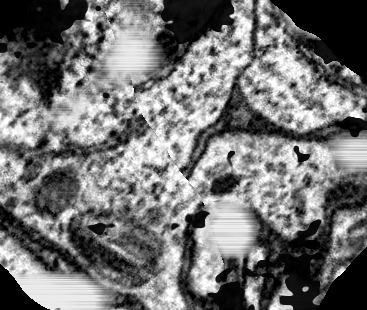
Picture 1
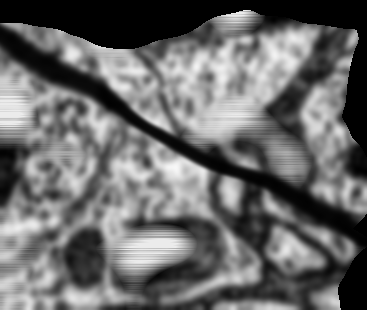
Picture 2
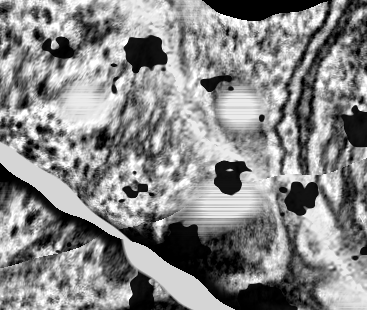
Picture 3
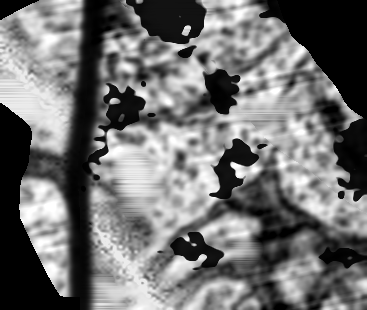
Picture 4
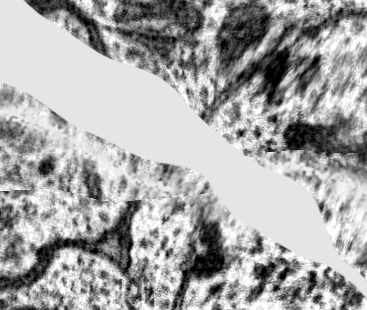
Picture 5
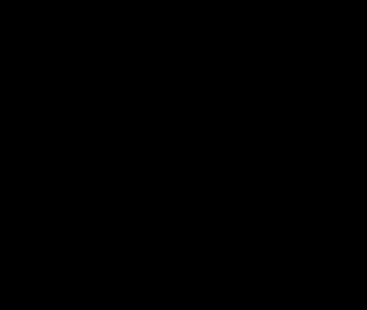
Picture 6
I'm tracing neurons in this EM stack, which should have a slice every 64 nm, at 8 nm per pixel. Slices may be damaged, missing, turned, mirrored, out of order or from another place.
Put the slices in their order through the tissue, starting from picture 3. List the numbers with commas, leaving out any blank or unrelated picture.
3, 2, 4, 1, 5

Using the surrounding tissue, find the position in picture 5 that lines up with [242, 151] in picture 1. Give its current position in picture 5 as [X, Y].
[92, 205]

